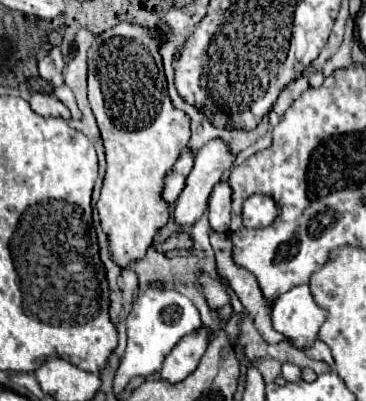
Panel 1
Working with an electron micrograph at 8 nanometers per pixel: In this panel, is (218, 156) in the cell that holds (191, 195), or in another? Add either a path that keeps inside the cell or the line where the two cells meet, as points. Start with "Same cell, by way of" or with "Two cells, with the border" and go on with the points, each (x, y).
Same cell, by way of (202, 176)

